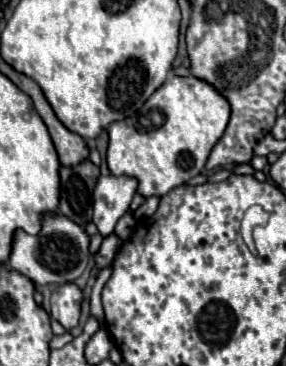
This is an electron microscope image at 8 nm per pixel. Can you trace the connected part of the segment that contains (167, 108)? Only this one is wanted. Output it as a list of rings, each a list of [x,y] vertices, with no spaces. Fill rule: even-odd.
[[[187,76],[167,78],[141,106],[135,118],[113,122],[107,146],[107,166],[113,176],[137,178],[137,194],[163,196],[205,170],[211,148],[227,128],[231,108],[207,82]]]

